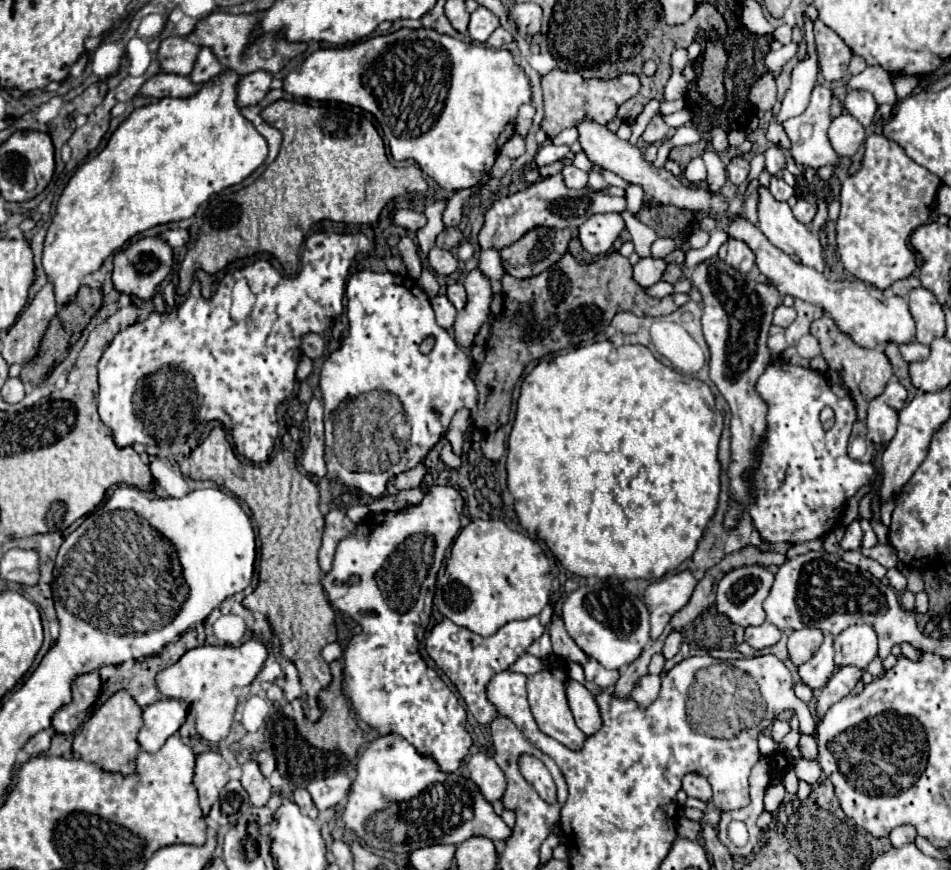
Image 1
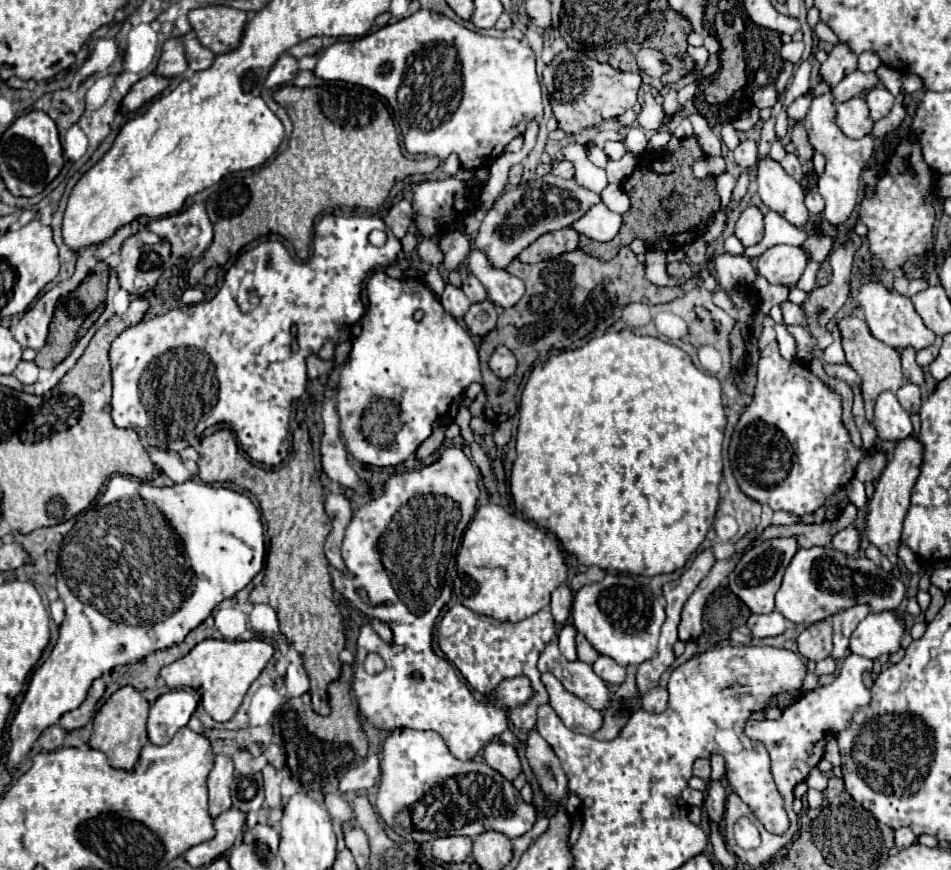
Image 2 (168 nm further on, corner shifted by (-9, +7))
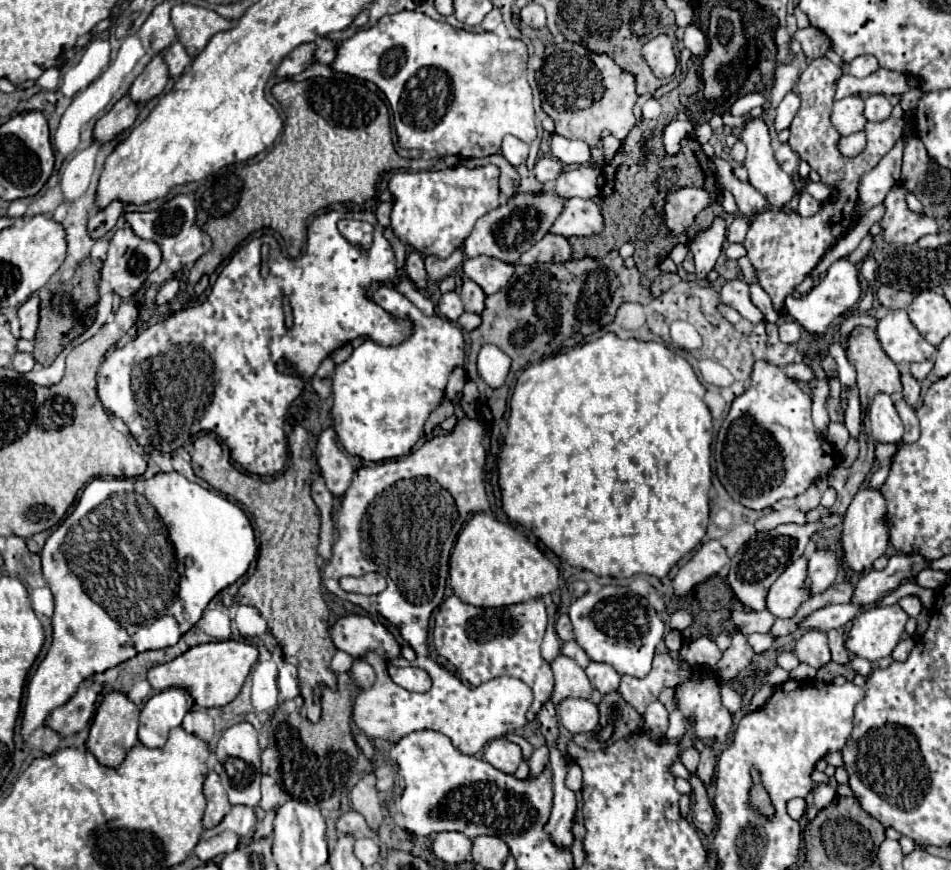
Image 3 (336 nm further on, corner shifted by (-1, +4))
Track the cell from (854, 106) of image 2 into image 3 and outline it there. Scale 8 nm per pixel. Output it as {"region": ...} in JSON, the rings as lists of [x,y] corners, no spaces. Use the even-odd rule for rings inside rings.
{"region":[[[847,96],[843,100],[837,100],[833,104],[831,122],[841,136],[849,136],[853,132],[863,130],[863,126],[867,124],[867,120],[863,116],[863,98]]]}

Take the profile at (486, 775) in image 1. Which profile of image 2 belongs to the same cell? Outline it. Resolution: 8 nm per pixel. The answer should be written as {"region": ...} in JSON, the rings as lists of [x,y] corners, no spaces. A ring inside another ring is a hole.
{"region":[[[491,741],[485,747],[485,763],[497,769],[509,781],[513,781],[521,773],[521,761],[519,761],[517,749],[501,741]]]}

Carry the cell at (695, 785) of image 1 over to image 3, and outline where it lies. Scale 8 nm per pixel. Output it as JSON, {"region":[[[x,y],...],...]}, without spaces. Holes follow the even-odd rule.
{"region":[[[689,748],[681,754],[681,762],[685,764],[685,768],[693,774],[697,770],[697,764],[699,764],[699,752],[695,748]]]}

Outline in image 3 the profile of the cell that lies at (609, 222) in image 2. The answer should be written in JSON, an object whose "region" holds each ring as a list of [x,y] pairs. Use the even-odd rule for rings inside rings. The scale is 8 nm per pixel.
{"region":[[[569,198],[551,232],[571,238],[571,236],[595,236],[605,226],[601,208],[593,200]]]}

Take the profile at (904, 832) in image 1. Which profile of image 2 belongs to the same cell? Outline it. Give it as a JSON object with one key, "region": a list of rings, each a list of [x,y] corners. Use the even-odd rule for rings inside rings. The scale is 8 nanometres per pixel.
{"region":[[[901,827],[895,831],[895,847],[901,851],[901,849],[907,849],[909,845],[913,845],[915,841],[915,835],[909,827]]]}

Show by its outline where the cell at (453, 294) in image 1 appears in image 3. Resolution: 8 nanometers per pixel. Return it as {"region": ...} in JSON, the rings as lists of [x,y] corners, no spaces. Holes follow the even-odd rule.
{"region":[[[465,278],[463,280],[463,286],[461,286],[461,292],[459,292],[463,304],[465,304],[465,310],[467,312],[475,312],[475,314],[481,314],[483,312],[483,300],[485,300],[485,292],[479,288],[479,284],[475,284],[473,280]]]}

